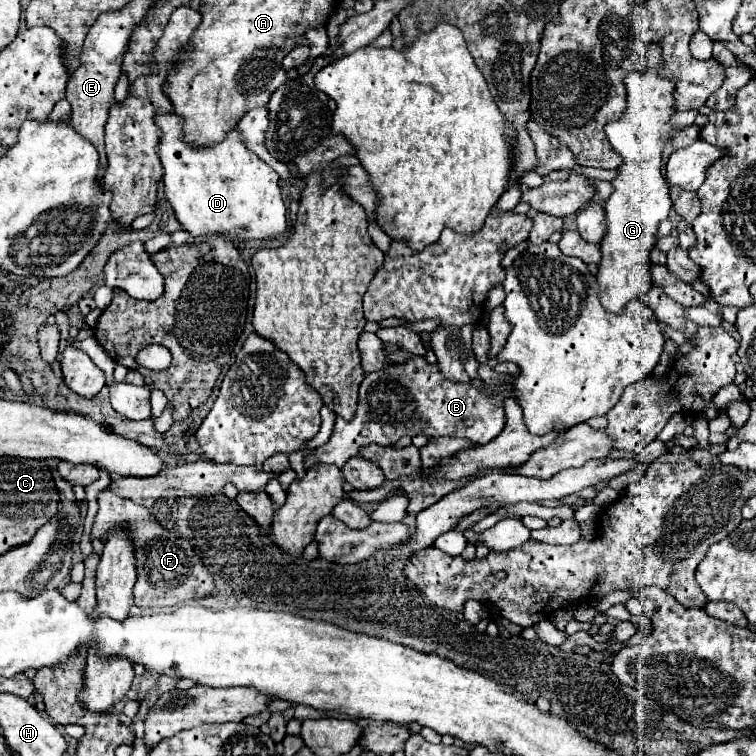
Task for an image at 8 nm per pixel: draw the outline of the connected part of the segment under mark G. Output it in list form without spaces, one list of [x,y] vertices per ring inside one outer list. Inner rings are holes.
[[[650,45],[648,49],[648,67],[644,73],[632,71],[626,77],[626,87],[628,87],[628,109],[626,113],[618,119],[606,125],[606,135],[614,147],[614,151],[624,159],[620,165],[620,175],[618,179],[612,181],[614,185],[614,193],[610,195],[610,199],[604,203],[604,211],[606,211],[606,221],[608,221],[608,231],[606,237],[600,245],[602,251],[602,261],[600,261],[600,269],[596,275],[598,281],[598,297],[602,307],[608,313],[622,313],[626,309],[626,303],[630,299],[642,297],[650,291],[652,287],[652,277],[650,277],[650,251],[656,243],[656,231],[658,225],[670,217],[672,211],[672,201],[668,195],[668,183],[662,175],[662,147],[664,147],[664,139],[670,133],[670,119],[676,113],[674,109],[674,83],[668,79],[658,77],[658,67],[662,67],[662,57],[660,57],[660,45]]]

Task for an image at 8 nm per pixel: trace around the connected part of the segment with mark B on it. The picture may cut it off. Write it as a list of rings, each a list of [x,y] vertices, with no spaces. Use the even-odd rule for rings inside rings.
[[[414,357],[414,373],[410,363],[388,365],[380,371],[366,373],[360,383],[360,403],[354,421],[344,421],[336,417],[334,433],[330,441],[318,447],[314,453],[304,455],[304,467],[310,469],[314,463],[326,463],[342,467],[350,457],[358,455],[358,449],[370,443],[394,445],[400,437],[426,435],[432,437],[460,437],[474,445],[484,445],[492,441],[504,429],[504,409],[502,395],[484,395],[468,383],[448,381],[438,365],[430,365],[424,357]]]

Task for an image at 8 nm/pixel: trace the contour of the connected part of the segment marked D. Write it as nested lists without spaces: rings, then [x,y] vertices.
[[[174,113],[170,115],[158,115],[156,117],[156,125],[162,129],[162,141],[160,141],[160,161],[162,161],[162,167],[164,167],[164,195],[168,199],[168,203],[172,205],[174,209],[174,215],[178,219],[178,223],[182,225],[184,231],[188,231],[190,235],[194,237],[202,237],[202,235],[228,235],[230,239],[238,237],[238,239],[276,239],[280,237],[284,231],[286,231],[286,207],[284,207],[284,201],[282,201],[282,195],[280,195],[280,187],[278,187],[278,173],[268,167],[264,161],[260,161],[252,151],[248,151],[240,139],[240,133],[234,129],[228,133],[228,137],[218,143],[218,145],[212,145],[212,147],[202,147],[202,149],[194,149],[190,145],[186,145],[182,141],[182,119]]]

